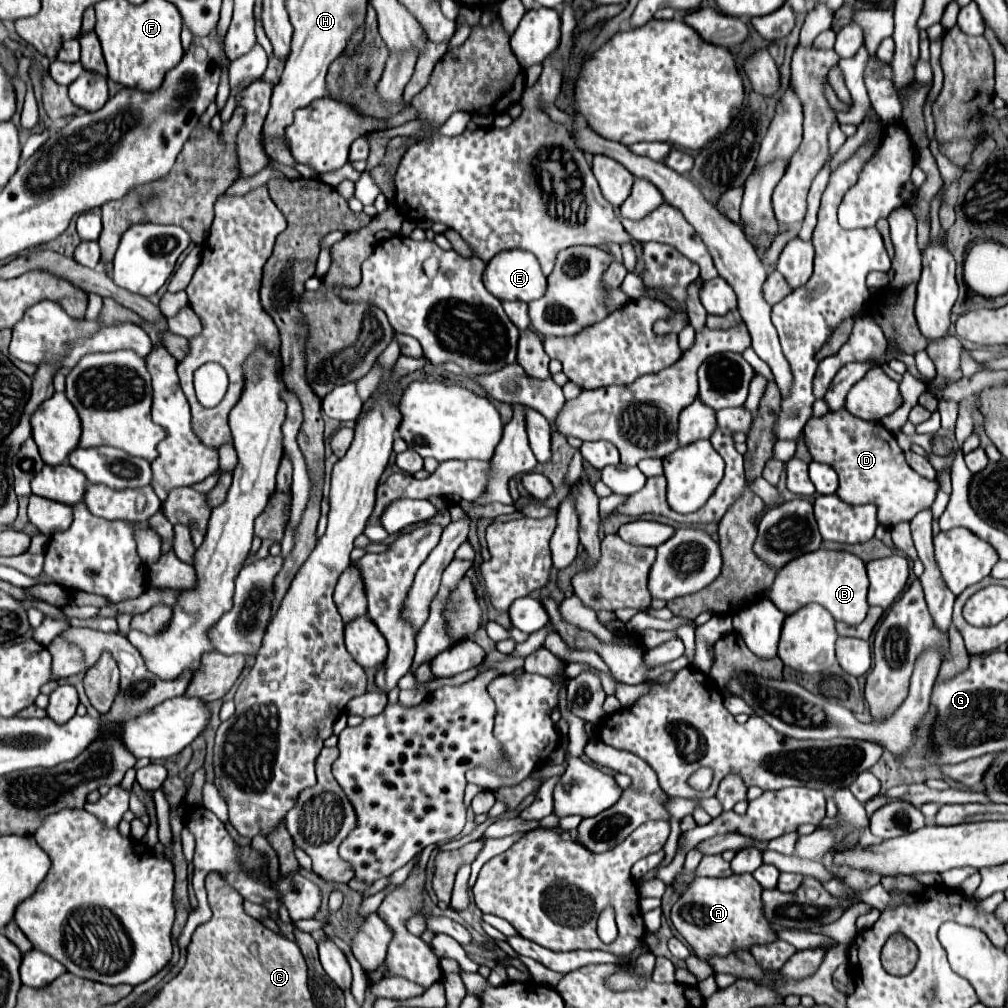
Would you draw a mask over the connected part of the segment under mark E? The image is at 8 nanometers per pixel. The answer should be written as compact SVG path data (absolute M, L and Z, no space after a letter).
M526 250L496 254L486 264L482 282L498 300L532 302L546 292L546 276L542 274L538 260Z

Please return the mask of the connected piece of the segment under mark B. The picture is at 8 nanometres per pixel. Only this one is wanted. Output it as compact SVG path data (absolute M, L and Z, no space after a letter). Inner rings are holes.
M820 548L812 554L802 554L800 558L788 562L784 570L776 572L774 584L770 588L770 600L786 616L810 602L818 602L834 616L834 620L856 626L866 618L868 612L866 592L868 592L866 564L860 558L856 558L850 552Z

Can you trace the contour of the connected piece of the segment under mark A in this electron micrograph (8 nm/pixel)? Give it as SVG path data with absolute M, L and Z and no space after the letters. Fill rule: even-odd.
M752 874L694 878L688 890L672 906L672 924L700 960L770 944L776 940L776 930L772 930L772 924L764 918L764 904L760 898L762 890L764 888L754 880Z

